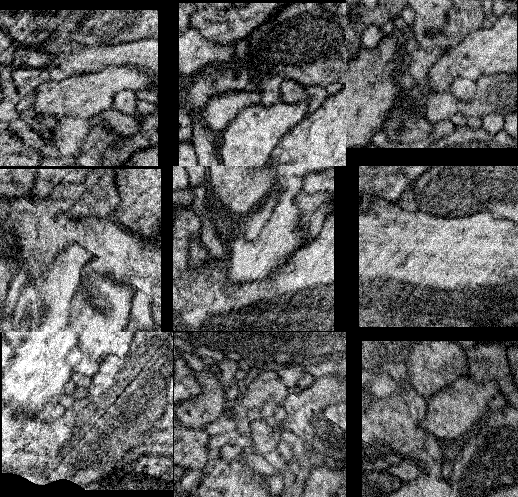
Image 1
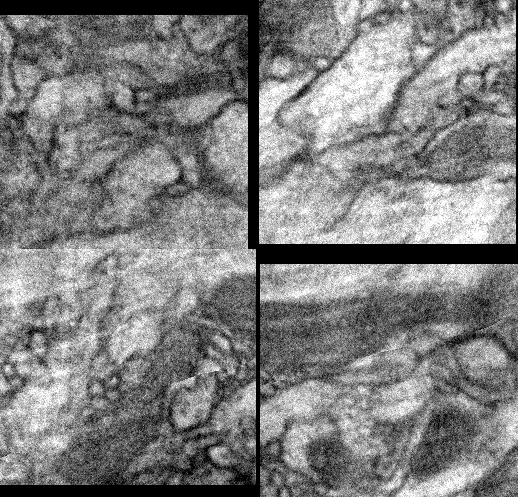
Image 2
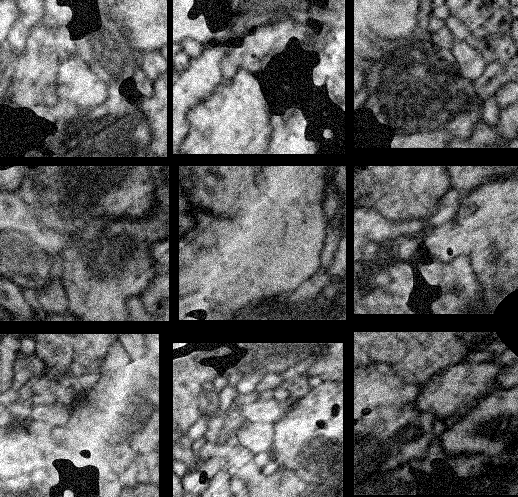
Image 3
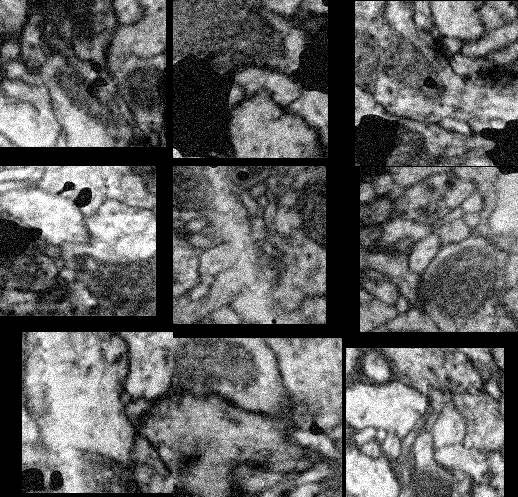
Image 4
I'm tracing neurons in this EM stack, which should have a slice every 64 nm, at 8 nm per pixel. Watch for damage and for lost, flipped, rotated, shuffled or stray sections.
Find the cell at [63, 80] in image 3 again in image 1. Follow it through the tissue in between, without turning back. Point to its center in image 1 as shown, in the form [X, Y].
[71, 129]

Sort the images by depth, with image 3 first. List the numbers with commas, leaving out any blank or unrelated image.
3, 4, 1, 2

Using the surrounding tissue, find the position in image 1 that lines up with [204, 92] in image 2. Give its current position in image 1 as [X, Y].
[222, 91]

